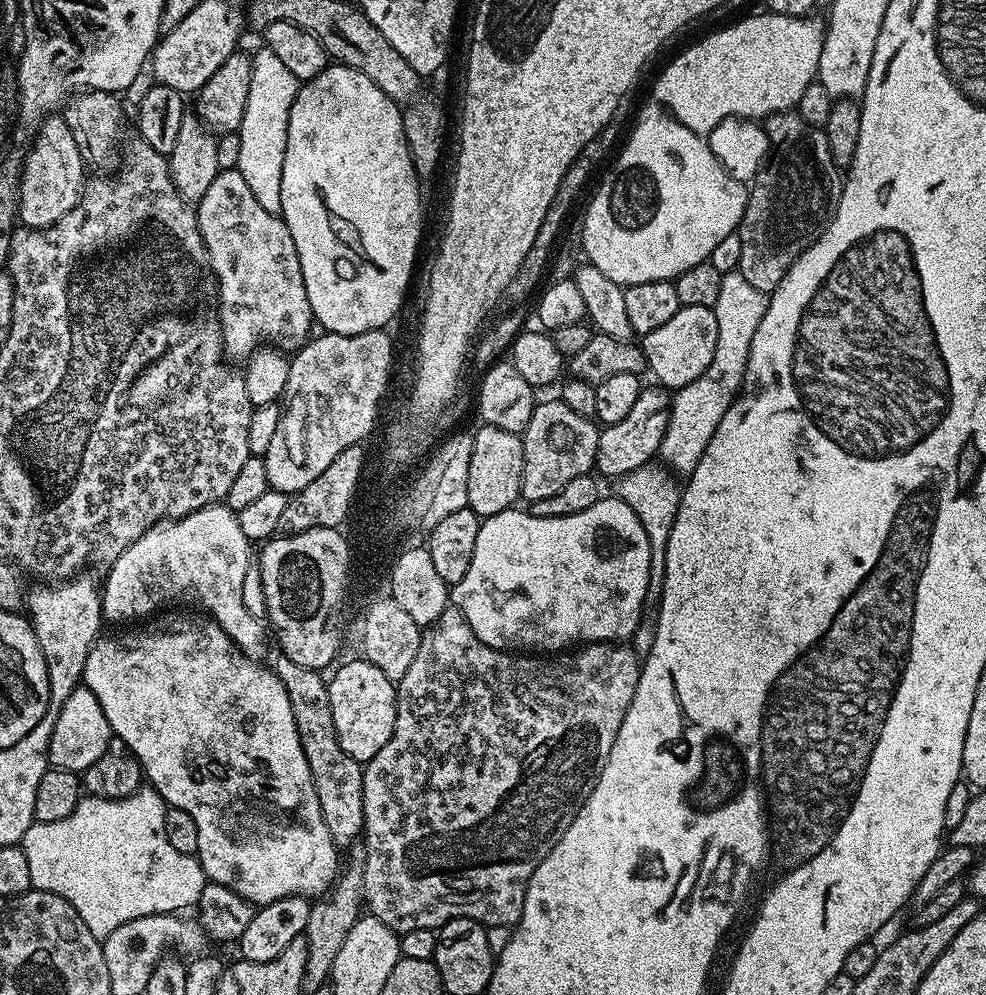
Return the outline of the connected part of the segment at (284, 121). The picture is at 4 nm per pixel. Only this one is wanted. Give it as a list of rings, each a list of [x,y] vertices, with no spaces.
[[[267,46],[255,53],[250,78],[250,94],[246,98],[246,114],[242,122],[240,139],[240,164],[238,170],[246,178],[246,186],[258,198],[258,203],[268,212],[279,213],[282,202],[282,158],[286,154],[286,126],[290,122],[290,106],[298,94],[301,81],[290,74],[290,69]]]

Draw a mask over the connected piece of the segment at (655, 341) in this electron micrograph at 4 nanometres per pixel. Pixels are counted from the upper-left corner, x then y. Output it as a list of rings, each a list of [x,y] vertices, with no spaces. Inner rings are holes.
[[[682,306],[674,318],[642,337],[647,371],[652,371],[653,381],[665,390],[690,386],[694,378],[706,374],[706,366],[714,358],[714,346],[718,346],[718,318],[716,309],[706,306]]]

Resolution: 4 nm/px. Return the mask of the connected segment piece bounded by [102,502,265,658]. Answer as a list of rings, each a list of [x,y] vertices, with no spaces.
[[[224,502],[199,508],[177,520],[155,524],[146,530],[146,534],[142,534],[142,538],[126,546],[126,550],[122,550],[119,558],[107,569],[108,577],[104,584],[102,580],[103,619],[113,620],[116,626],[120,626],[125,622],[140,622],[151,617],[160,610],[155,608],[163,604],[197,604],[200,607],[197,609],[203,610],[218,622],[218,626],[222,626],[222,630],[226,630],[244,655],[263,657],[265,625],[260,625],[256,620],[244,620],[244,547],[246,541],[242,526],[238,526],[236,513],[231,512]]]

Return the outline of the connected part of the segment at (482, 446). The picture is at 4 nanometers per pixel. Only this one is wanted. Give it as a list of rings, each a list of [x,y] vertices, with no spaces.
[[[486,423],[472,432],[470,472],[466,474],[468,507],[483,518],[513,507],[521,499],[522,470],[524,469],[524,442],[517,433],[502,430]]]

